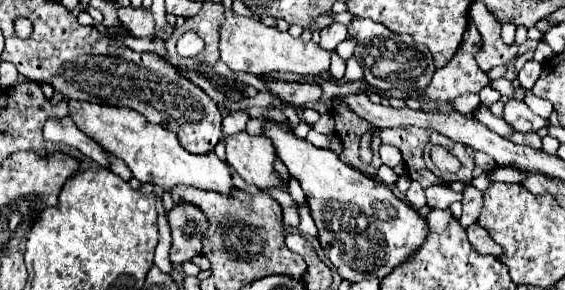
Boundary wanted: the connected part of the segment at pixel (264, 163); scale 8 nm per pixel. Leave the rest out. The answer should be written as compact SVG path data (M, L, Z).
M241 130L233 136L225 136L223 140L227 146L225 160L241 178L245 178L249 184L259 186L261 190L269 186L281 186L271 168L275 160L275 148L267 136L251 136Z

